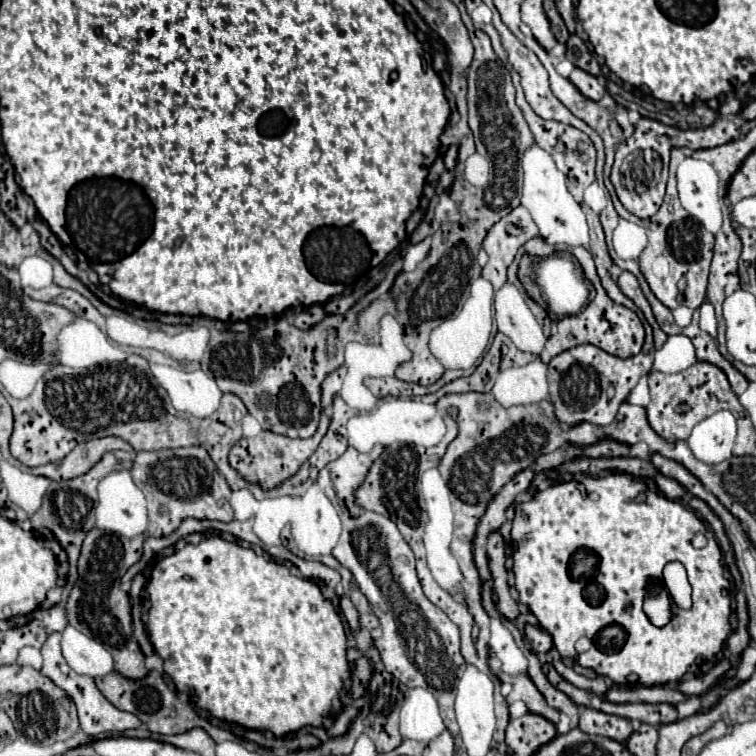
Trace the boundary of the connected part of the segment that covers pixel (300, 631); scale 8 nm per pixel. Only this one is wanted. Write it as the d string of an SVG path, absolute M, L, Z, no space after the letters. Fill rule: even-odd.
M207 537L207 539L201 539L197 545L185 543L173 555L159 559L151 571L147 585L145 585L145 593L147 593L147 599L151 603L149 619L147 619L149 641L155 649L155 653L159 653L159 657L165 661L165 673L173 679L175 687L179 691L187 691L187 689L193 691L195 701L201 709L209 711L211 715L215 715L219 719L225 719L229 723L237 723L237 725L247 727L247 729L271 731L275 737L293 733L293 731L307 727L307 725L321 727L321 721L329 713L333 699L343 689L343 679L349 677L349 663L347 663L347 637L345 637L341 617L333 609L331 601L327 601L323 597L321 589L315 583L311 583L303 577L291 575L287 567L283 567L281 563L267 561L267 559L259 557L251 547L241 547L237 543L229 543L221 537Z

